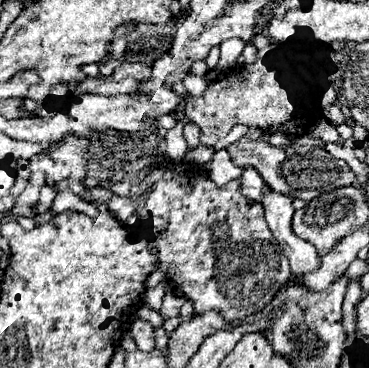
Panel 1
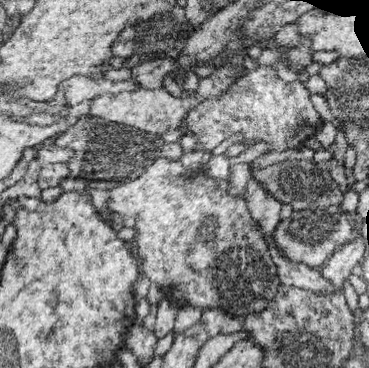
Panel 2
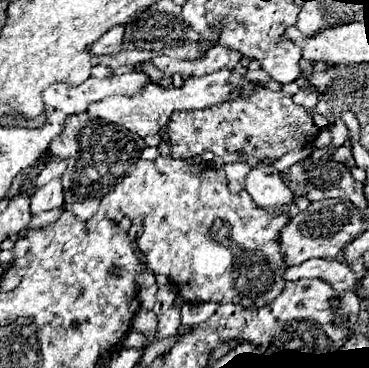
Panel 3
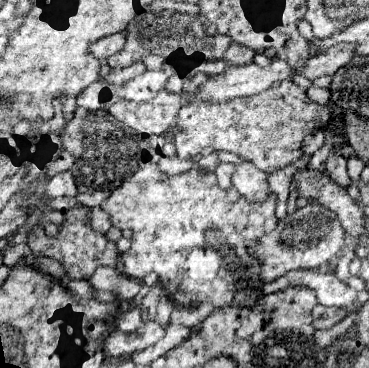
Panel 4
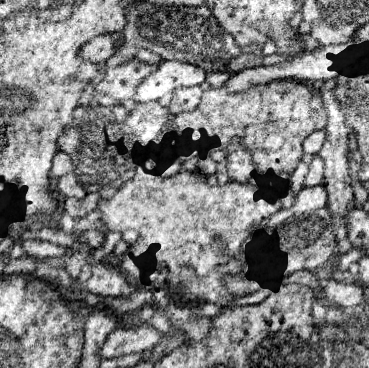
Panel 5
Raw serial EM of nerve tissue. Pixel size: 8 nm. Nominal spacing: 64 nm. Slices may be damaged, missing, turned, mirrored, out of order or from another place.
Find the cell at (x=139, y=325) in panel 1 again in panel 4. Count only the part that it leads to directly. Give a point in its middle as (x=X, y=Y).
(x=129, y=321)

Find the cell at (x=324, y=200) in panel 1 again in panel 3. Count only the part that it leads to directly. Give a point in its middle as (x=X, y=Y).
(x=323, y=230)

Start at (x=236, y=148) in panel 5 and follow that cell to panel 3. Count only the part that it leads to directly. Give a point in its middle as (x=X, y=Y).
(x=264, y=183)

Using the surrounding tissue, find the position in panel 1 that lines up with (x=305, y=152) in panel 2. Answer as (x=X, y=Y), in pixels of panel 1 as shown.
(x=313, y=140)

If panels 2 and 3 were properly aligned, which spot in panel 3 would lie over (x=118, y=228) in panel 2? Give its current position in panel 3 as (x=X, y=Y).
(x=131, y=224)

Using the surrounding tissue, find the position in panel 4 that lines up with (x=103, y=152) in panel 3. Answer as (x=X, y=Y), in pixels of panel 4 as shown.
(x=110, y=149)

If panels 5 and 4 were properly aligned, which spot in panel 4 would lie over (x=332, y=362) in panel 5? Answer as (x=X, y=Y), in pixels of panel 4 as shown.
(x=332, y=362)

